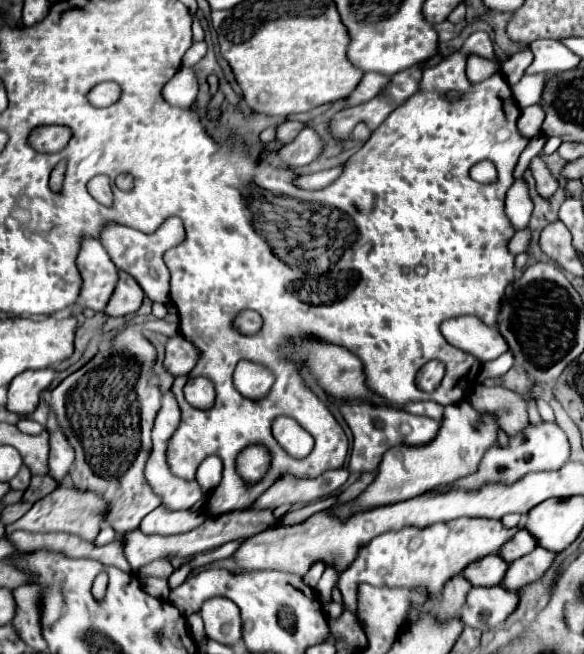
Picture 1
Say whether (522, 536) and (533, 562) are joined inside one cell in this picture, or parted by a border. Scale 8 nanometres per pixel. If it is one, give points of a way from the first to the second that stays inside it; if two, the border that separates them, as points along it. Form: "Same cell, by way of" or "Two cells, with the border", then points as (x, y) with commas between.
Two cells, with the border (510, 564), (517, 561), (517, 559), (525, 558), (525, 555), (528, 555), (529, 553), (531, 553), (531, 551), (534, 551), (538, 546)

